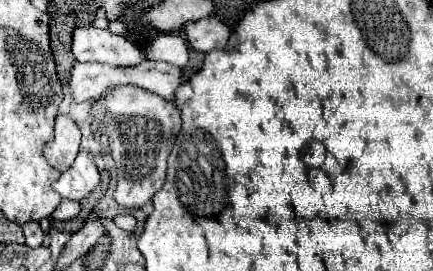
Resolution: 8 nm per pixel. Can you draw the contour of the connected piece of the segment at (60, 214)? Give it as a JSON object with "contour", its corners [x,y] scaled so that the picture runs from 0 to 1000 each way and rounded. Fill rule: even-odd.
{"contour":[[[145,734],[145,749],[122,786],[122,808],[127,815],[159,815],[159,808],[173,808],[182,793],[182,779],[187,779],[187,764],[182,764],[178,742]]]}

